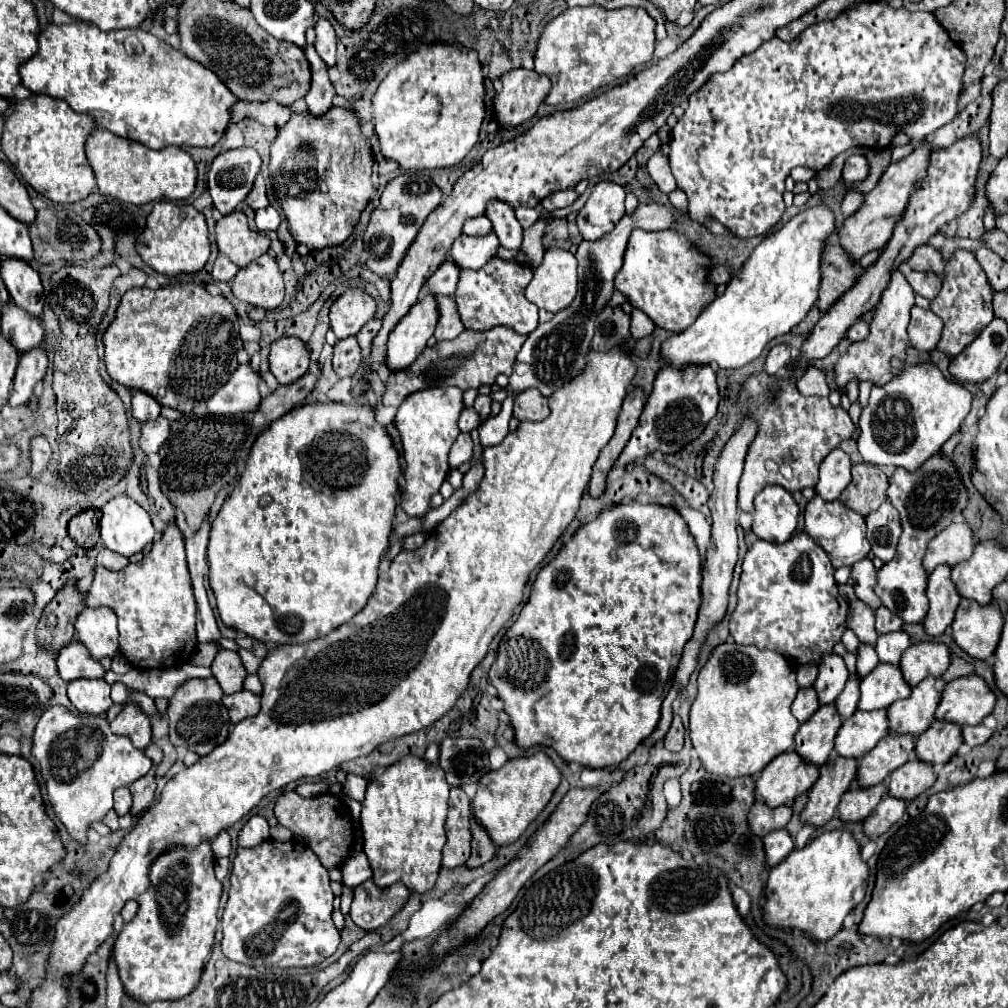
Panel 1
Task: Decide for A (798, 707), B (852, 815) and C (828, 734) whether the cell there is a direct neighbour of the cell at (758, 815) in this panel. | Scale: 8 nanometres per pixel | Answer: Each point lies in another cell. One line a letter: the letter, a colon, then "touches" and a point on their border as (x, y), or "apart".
A: apart
B: apart
C: apart

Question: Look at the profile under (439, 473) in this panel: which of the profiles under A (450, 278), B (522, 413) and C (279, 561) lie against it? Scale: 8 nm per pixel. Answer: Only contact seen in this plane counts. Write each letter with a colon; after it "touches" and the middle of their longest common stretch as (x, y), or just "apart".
A: apart
B: apart
C: touches (402, 465)

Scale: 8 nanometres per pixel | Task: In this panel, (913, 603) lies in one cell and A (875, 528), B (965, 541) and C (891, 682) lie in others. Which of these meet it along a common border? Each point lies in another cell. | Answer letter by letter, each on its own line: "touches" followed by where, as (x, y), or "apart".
A: touches (900, 526)
B: touches (930, 540)
C: apart

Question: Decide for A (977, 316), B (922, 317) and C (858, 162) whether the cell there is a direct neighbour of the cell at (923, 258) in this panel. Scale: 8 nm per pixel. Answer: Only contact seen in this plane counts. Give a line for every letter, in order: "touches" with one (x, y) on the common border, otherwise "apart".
A: touches (944, 270)
B: apart
C: apart

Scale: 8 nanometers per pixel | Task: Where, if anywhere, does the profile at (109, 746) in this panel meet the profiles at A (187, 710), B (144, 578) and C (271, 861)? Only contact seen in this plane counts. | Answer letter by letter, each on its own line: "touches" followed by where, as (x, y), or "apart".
A: apart
B: apart
C: apart

